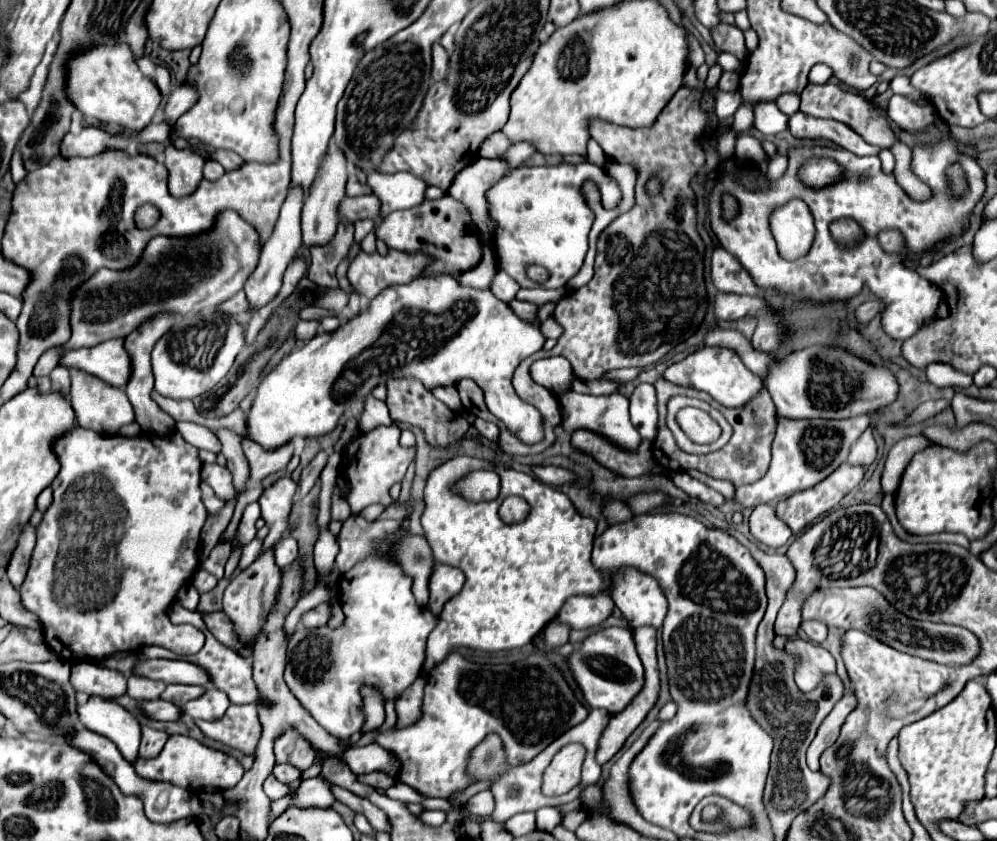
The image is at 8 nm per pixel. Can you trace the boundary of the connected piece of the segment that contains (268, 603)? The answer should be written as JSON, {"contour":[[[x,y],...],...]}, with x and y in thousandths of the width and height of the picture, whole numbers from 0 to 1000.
{"contour":[[[267,653],[259,660],[259,665],[245,679],[241,679],[225,703],[225,729],[235,738],[237,755],[245,765],[255,765],[255,757],[261,753],[281,700],[283,677],[275,669],[275,653]]]}

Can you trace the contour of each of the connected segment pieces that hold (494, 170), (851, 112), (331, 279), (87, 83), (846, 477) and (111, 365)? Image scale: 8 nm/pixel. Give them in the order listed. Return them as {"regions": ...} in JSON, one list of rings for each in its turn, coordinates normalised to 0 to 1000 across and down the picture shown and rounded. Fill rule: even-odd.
{"regions":[[[[479,187],[475,194],[465,199],[465,203],[461,203],[455,210],[455,218],[449,225],[449,229],[455,237],[463,239],[471,249],[475,265],[489,287],[497,275],[497,260],[489,256],[487,227],[489,222],[493,222],[493,218],[499,218],[499,213],[506,210],[510,203],[512,199],[504,189]]],[[[812,99],[802,111],[802,115],[804,115],[804,120],[802,120],[804,134],[812,134],[816,139],[830,139],[830,141],[839,141],[843,146],[849,146],[851,151],[861,156],[867,165],[871,165],[873,172],[883,172],[883,175],[893,177],[899,170],[899,158],[893,151],[893,144],[889,139],[889,130],[883,127],[881,122],[865,115],[861,108],[847,108],[839,99],[826,99],[826,101]]],[[[339,268],[339,277],[335,279],[335,284],[325,291],[325,294],[313,294],[313,315],[311,315],[311,325],[309,329],[321,339],[321,341],[329,341],[329,344],[339,344],[339,334],[337,334],[337,317],[339,313],[349,303],[353,289],[355,289],[355,270],[349,268]]],[[[116,51],[116,56],[90,56],[88,61],[80,61],[80,65],[72,65],[72,70],[68,70],[66,108],[68,118],[72,118],[74,127],[82,132],[84,139],[136,156],[150,149],[162,120],[158,103],[138,84],[134,65],[126,51]]],[[[851,551],[843,553],[835,565],[830,565],[826,572],[822,572],[820,577],[812,579],[812,581],[806,581],[806,584],[800,584],[796,589],[792,589],[790,593],[784,593],[780,600],[778,600],[778,612],[784,617],[784,620],[790,620],[790,627],[800,634],[804,631],[806,627],[810,627],[814,620],[818,620],[822,612],[830,610],[832,605],[837,605],[843,593],[847,589],[851,589],[867,567],[867,555],[855,555]]],[[[108,403],[90,415],[66,415],[58,434],[94,446],[112,460],[124,460],[130,451],[130,424],[122,403]]]]}

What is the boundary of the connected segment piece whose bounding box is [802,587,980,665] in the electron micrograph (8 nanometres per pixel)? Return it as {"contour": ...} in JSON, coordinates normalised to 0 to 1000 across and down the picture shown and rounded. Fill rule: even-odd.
{"contour":[[[832,698],[832,700],[820,700],[804,724],[806,736],[818,736],[828,741],[830,746],[845,746],[845,748],[865,748],[871,755],[883,760],[885,765],[925,784],[933,784],[945,791],[971,791],[979,779],[983,779],[983,762],[979,762],[979,755],[971,750],[969,746],[961,743],[947,743],[947,741],[935,741],[935,738],[919,738],[909,734],[907,729],[899,727],[879,700],[875,698]]]}

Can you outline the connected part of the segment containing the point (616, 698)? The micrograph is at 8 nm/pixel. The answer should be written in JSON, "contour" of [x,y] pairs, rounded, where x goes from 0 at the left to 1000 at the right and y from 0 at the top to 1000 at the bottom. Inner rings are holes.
{"contour":[[[608,746],[590,755],[584,767],[576,769],[568,781],[568,788],[590,843],[602,841],[612,845],[612,850],[622,848],[646,815],[646,793],[638,776],[634,750],[626,746]]]}

